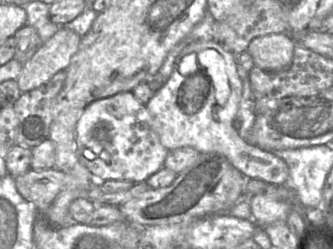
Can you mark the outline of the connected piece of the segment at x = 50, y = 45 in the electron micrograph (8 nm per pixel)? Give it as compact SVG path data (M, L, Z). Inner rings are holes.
M61 26L23 65L17 78L21 92L40 87L57 72L66 69L79 49L81 36Z

